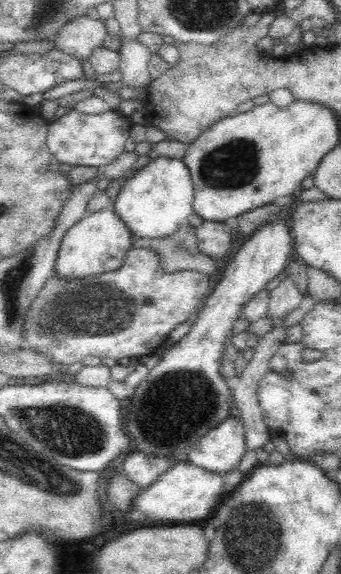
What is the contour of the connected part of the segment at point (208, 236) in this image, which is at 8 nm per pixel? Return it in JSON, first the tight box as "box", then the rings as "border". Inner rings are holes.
{"box":[195,222,239,262],"border":[[[203,222],[199,228],[195,228],[197,236],[197,246],[201,254],[209,256],[211,260],[219,262],[225,256],[233,252],[233,246],[239,246],[239,236],[235,234],[233,228],[229,228],[225,222]]]}

